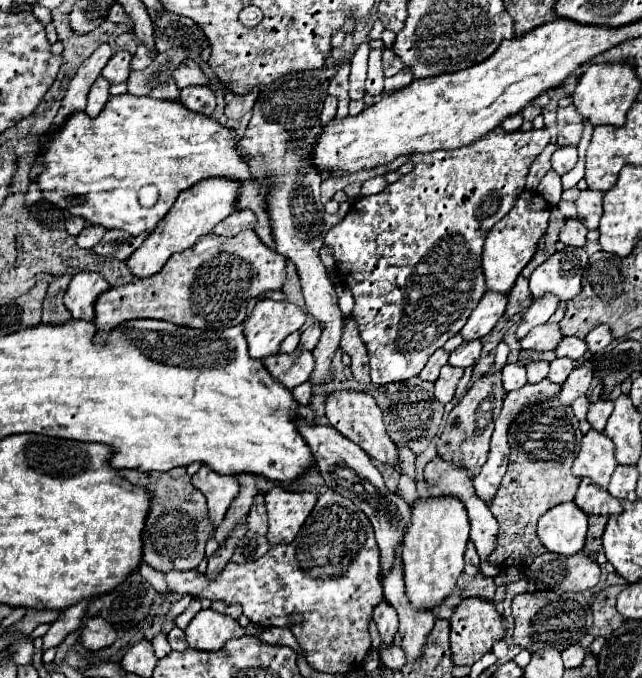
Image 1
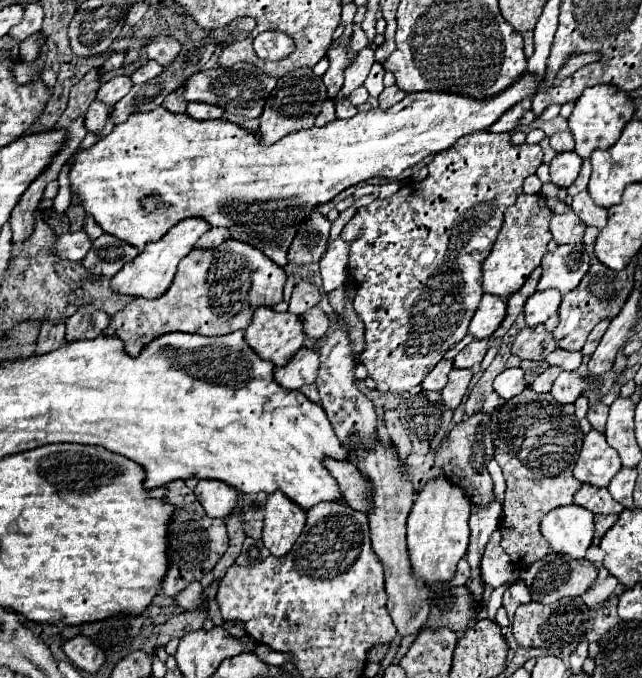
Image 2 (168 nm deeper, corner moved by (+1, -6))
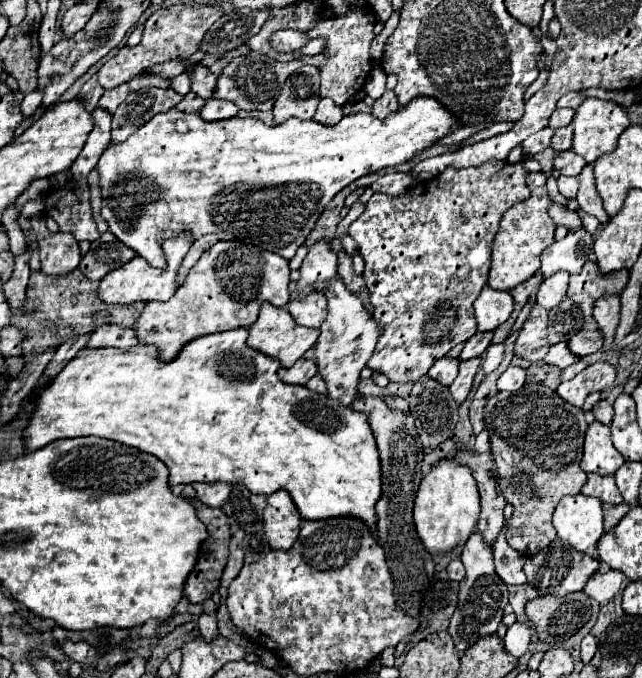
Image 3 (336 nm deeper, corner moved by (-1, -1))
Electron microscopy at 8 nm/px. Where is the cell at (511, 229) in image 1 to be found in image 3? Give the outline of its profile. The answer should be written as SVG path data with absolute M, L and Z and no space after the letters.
M540 187L532 191L530 199L516 203L506 211L492 245L492 265L488 275L488 285L492 289L512 291L516 285L524 283L526 279L540 271L540 253L554 241L556 229L556 223L548 215L550 203L552 201L546 193L546 187Z

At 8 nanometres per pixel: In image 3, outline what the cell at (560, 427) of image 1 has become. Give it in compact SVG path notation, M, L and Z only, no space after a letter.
M528 383L516 393L500 391L498 395L494 395L484 409L484 421L490 429L492 457L498 467L502 493L506 501L514 505L514 513L508 521L506 539L510 547L516 549L518 553L536 555L550 541L556 539L556 529L552 525L552 513L558 501L566 495L578 495L580 487L586 483L586 473L580 469L584 433L588 427L584 421L584 411L566 403L550 387L540 385L540 383Z

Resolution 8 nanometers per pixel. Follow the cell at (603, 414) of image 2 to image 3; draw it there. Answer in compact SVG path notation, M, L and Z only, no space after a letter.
M604 399L594 405L592 413L594 413L596 421L600 421L600 423L604 423L604 425L608 425L608 423L612 421L612 405L610 405L608 401L604 401Z

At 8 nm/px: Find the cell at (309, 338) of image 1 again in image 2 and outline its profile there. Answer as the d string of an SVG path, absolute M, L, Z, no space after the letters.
M310 308L304 316L300 316L302 320L302 326L304 326L304 332L306 336L318 340L326 334L328 326L330 326L330 320L328 320L328 314L322 312L320 308Z

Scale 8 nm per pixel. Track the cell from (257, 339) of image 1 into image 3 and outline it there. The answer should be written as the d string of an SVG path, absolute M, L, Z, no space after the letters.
M262 303L258 319L248 329L248 345L256 351L262 351L264 355L270 355L270 357L278 359L282 367L292 367L316 343L318 335L320 335L318 329L300 327L284 307L280 309L280 307L274 307L270 303Z

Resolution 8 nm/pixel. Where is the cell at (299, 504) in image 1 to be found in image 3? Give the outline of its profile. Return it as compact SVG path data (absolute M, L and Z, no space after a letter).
M284 489L268 495L262 519L264 533L272 549L290 549L294 545L294 541L298 539L302 517L292 497Z

